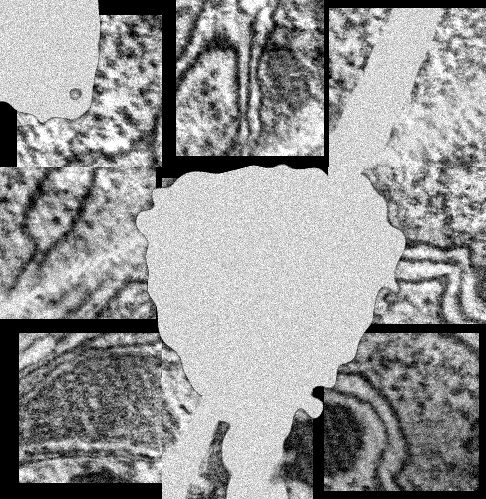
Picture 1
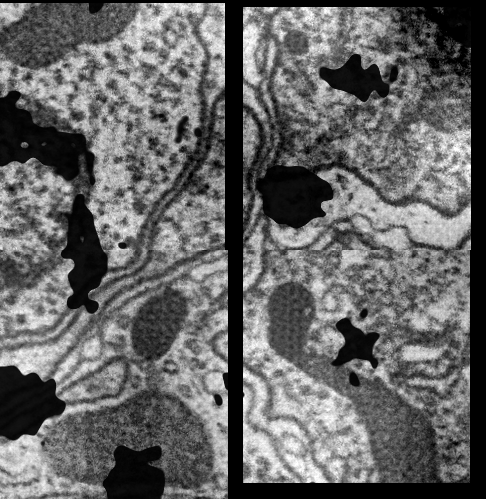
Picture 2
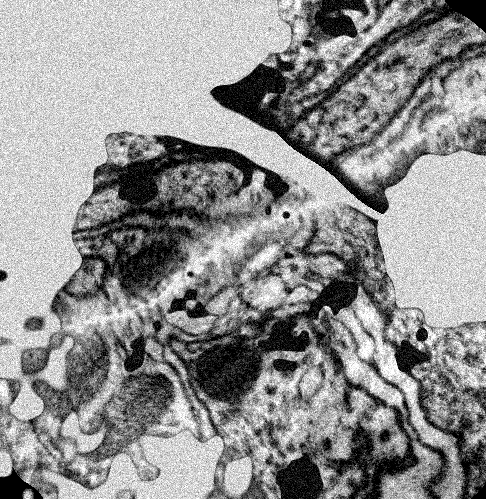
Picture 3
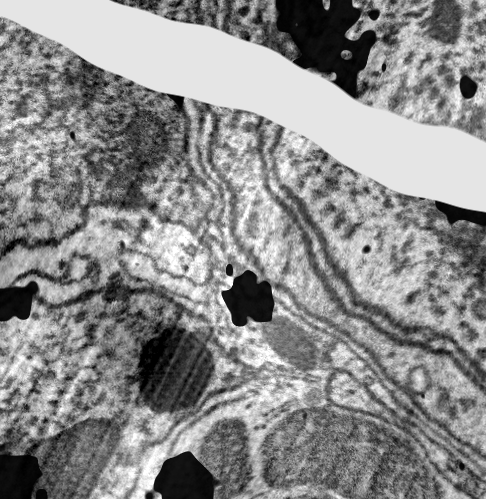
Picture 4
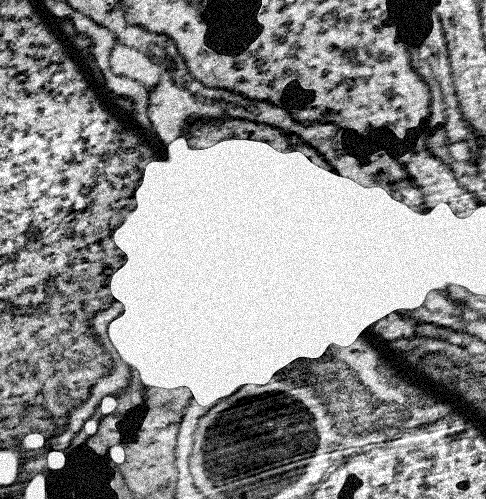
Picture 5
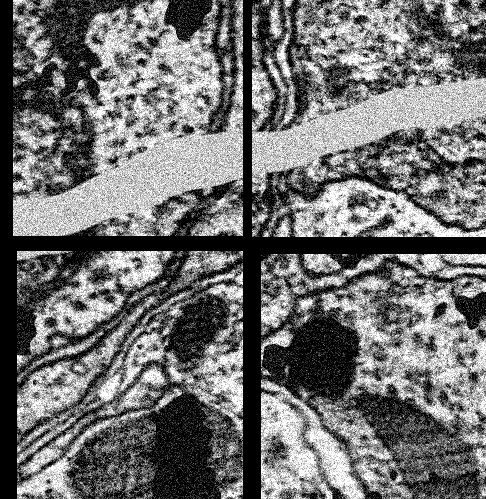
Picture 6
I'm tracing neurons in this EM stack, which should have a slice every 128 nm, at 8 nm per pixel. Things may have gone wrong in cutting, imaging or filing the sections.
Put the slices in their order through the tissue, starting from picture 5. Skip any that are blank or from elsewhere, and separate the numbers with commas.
5, 1, 3, 4, 6, 2

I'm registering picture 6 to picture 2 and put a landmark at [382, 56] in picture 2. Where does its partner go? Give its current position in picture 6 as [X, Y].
[401, 21]

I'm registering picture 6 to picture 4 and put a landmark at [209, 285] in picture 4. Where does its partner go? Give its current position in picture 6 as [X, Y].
[289, 277]

